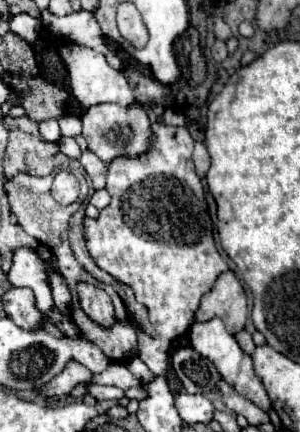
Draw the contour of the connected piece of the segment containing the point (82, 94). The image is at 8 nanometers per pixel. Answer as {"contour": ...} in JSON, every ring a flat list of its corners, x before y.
{"contour":[[73,42,63,44,59,48,59,54,65,60,67,70,69,70,71,92,73,92,73,96,79,100,79,104,83,108,89,108,89,106,95,106,95,104,101,104,101,102,115,102,115,104,133,104,135,102,135,94,133,94,127,78,123,76,123,72,113,70,107,64,103,54,99,54,99,52,91,50,91,48,73,44]]}

